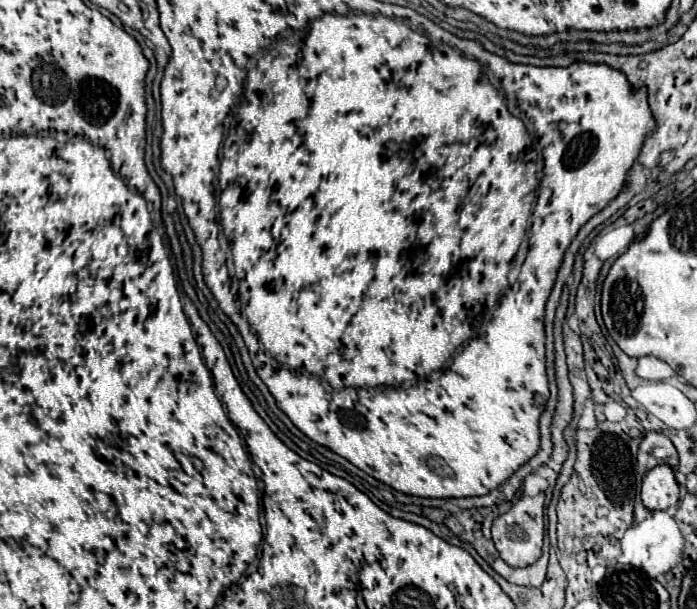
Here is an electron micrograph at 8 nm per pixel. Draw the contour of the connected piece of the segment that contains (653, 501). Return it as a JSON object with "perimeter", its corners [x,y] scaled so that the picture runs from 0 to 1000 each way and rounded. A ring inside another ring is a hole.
{"perimeter":[[[944,764],[921,790],[921,826],[933,839],[956,839],[976,823],[976,800],[958,764]]]}

